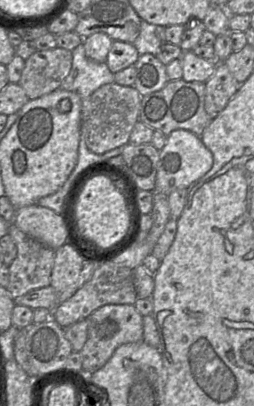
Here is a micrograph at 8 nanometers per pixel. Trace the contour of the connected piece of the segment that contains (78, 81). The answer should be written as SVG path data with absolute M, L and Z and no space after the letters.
M83 43L71 52L71 70L60 89L76 92L84 100L102 85L115 82L114 73L106 62L96 62L86 56Z

